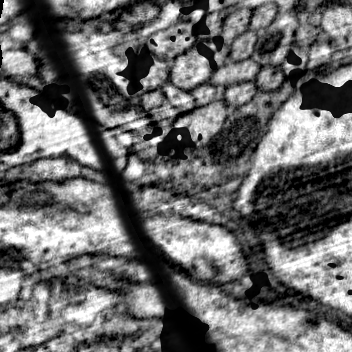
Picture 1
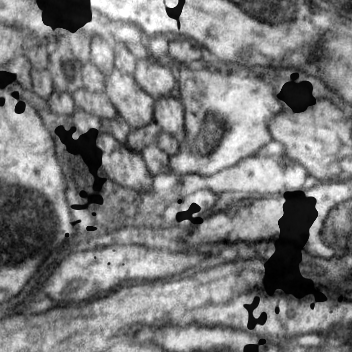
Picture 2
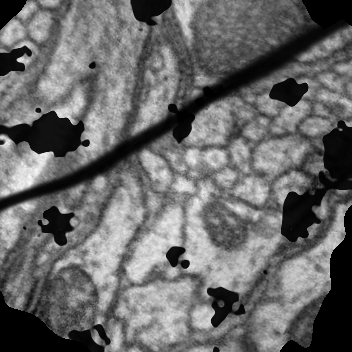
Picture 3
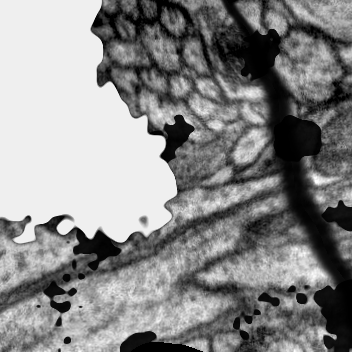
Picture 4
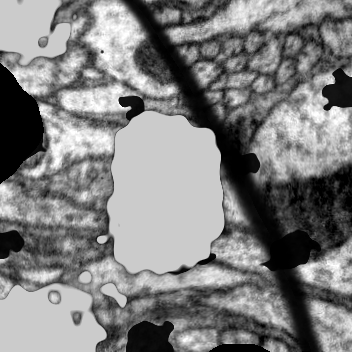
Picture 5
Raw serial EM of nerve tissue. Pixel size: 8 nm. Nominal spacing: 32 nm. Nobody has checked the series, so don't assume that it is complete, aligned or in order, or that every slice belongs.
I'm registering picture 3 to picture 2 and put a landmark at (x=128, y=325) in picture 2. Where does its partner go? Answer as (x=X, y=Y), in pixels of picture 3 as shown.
(x=98, y=91)

